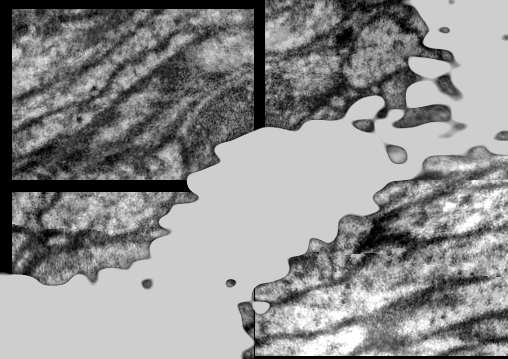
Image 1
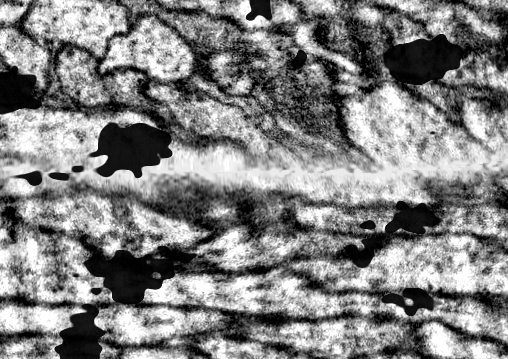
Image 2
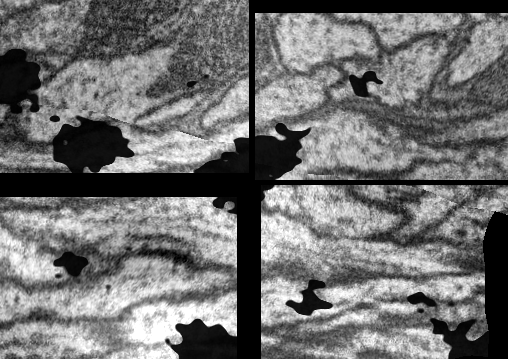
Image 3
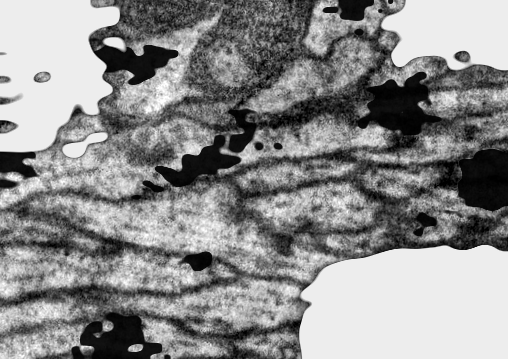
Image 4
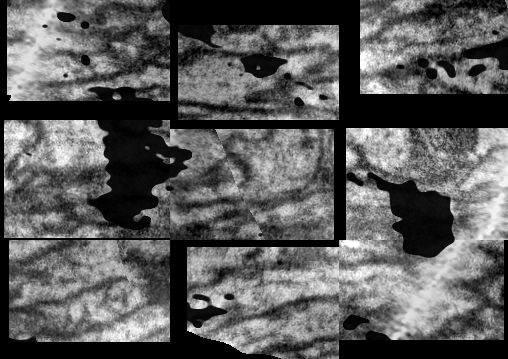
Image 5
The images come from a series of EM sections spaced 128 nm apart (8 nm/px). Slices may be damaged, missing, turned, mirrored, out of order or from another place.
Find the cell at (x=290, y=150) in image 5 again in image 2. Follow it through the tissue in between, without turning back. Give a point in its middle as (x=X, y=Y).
(x=77, y=69)

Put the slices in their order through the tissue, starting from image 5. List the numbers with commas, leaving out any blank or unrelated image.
5, 4, 3, 2, 1

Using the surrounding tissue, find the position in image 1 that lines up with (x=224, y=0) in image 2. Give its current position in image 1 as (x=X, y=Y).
(x=299, y=16)

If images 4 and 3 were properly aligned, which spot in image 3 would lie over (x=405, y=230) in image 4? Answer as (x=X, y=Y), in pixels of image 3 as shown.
(x=355, y=240)

